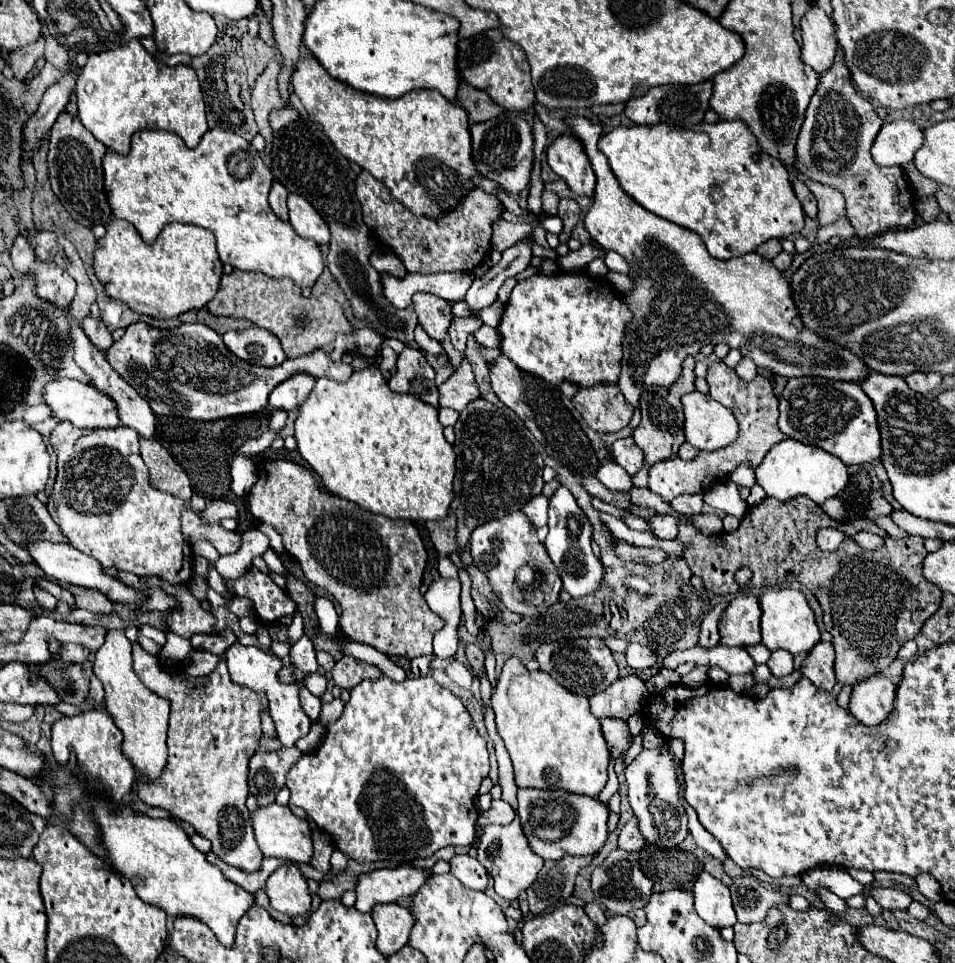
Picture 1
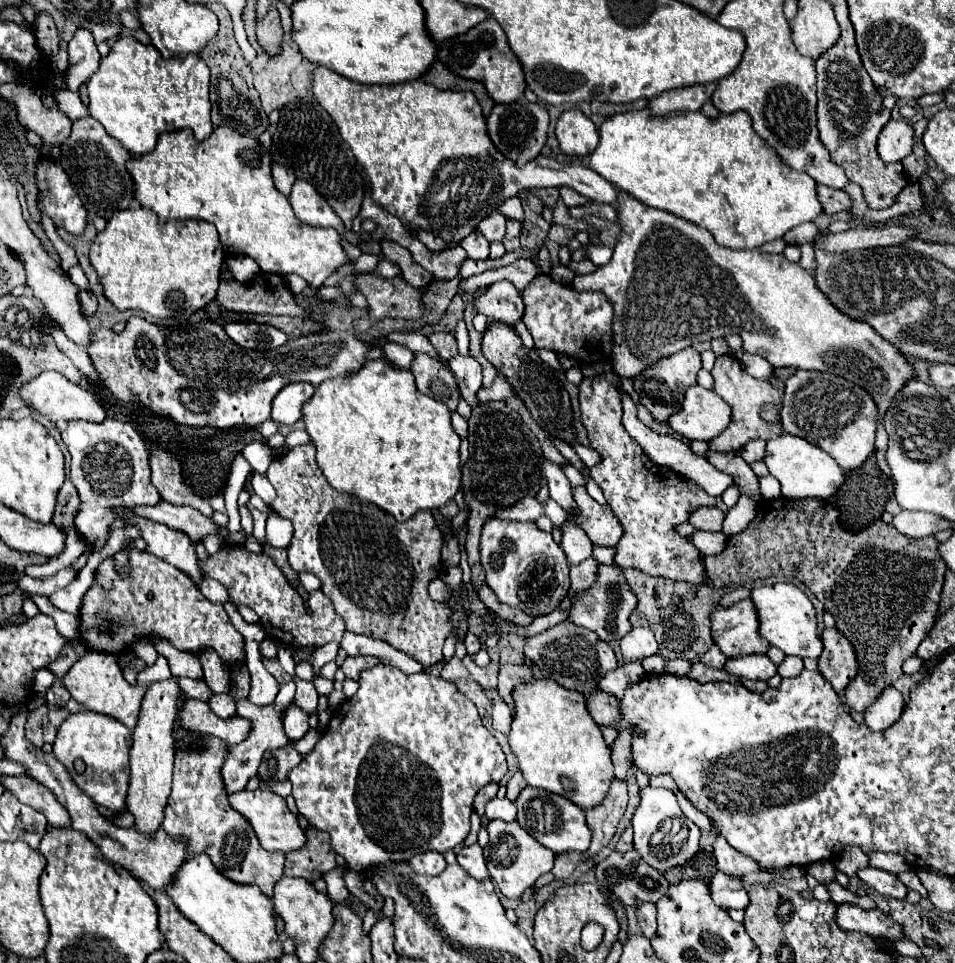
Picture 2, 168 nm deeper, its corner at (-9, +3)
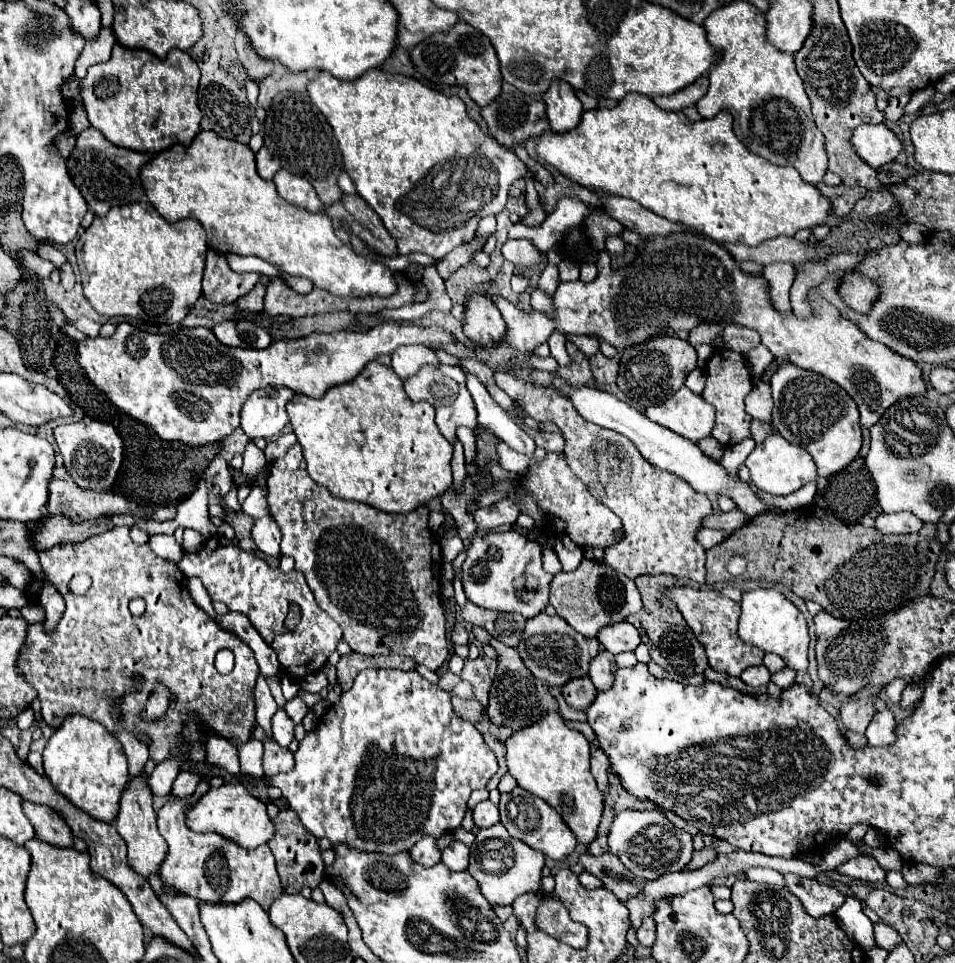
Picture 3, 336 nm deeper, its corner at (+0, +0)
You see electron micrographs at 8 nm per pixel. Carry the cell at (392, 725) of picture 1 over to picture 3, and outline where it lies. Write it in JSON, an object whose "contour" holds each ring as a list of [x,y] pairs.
{"contour":[[[368,669],[362,671],[356,679],[350,691],[342,693],[340,701],[336,705],[332,705],[324,717],[320,717],[320,723],[314,731],[306,733],[306,737],[300,741],[298,751],[294,753],[296,765],[290,773],[280,773],[270,777],[270,783],[280,787],[282,797],[288,801],[288,805],[298,813],[300,821],[304,827],[308,827],[308,831],[312,835],[316,835],[318,839],[328,837],[332,841],[332,845],[348,845],[352,849],[360,849],[360,851],[368,851],[368,853],[400,853],[400,851],[410,851],[412,845],[430,835],[434,839],[440,839],[446,833],[452,833],[460,827],[460,821],[466,813],[466,801],[470,797],[470,793],[474,789],[486,787],[486,783],[496,775],[498,763],[496,763],[496,755],[494,751],[484,743],[484,737],[478,733],[478,729],[460,719],[450,703],[450,693],[440,689],[438,685],[426,681],[424,677],[418,675],[418,671],[400,671],[400,669]]]}

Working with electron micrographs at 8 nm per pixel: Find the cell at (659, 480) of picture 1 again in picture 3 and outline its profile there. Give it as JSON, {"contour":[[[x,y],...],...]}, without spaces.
{"contour":[[[718,347],[718,351],[712,353],[706,365],[706,373],[708,373],[708,379],[706,379],[706,389],[702,391],[702,397],[716,409],[716,425],[712,429],[712,437],[724,447],[736,445],[744,441],[746,437],[750,437],[750,421],[752,421],[750,415],[746,415],[744,411],[744,397],[752,391],[752,381],[744,365],[744,357],[724,347]]]}

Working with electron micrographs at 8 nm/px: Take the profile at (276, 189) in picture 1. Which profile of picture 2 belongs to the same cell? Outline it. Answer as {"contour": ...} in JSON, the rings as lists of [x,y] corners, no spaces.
{"contour":[[[273,162],[273,166],[271,166],[271,174],[273,174],[273,182],[275,182],[277,190],[283,192],[285,196],[289,196],[291,186],[295,182],[295,174],[277,162]]]}

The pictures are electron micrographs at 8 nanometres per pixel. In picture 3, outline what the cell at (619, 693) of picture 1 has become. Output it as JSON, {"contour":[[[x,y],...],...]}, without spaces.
{"contour":[[[602,651],[592,659],[590,663],[590,679],[598,691],[606,691],[614,683],[614,671],[616,671],[616,661],[614,655],[608,655],[608,651]]]}

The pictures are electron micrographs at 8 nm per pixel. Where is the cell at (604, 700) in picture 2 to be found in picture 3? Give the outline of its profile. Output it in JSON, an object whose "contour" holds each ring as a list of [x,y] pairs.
{"contour":[[[588,677],[574,679],[572,683],[566,683],[562,687],[562,695],[570,707],[586,711],[592,705],[592,701],[596,699],[596,687],[592,685],[592,681]]]}

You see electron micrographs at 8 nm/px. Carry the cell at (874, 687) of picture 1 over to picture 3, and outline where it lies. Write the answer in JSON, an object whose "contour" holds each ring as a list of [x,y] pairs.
{"contour":[[[886,707],[884,711],[878,711],[868,729],[866,729],[866,739],[868,745],[872,747],[882,747],[894,741],[894,729],[896,729],[896,721],[894,721],[894,713],[890,707]]]}

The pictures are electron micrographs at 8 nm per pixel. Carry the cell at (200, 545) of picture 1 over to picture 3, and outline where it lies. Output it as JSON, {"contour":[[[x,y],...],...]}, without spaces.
{"contour":[[[184,529],[184,551],[196,553],[196,551],[200,551],[204,547],[204,543],[206,543],[204,535],[200,535],[194,529]]]}

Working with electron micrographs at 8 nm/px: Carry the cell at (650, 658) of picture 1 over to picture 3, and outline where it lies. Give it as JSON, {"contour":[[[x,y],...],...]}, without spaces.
{"contour":[[[626,621],[616,623],[612,627],[604,627],[604,631],[600,631],[598,641],[612,655],[626,653],[626,651],[636,651],[636,647],[642,643],[640,635],[638,635],[638,629],[630,623],[626,623]]]}

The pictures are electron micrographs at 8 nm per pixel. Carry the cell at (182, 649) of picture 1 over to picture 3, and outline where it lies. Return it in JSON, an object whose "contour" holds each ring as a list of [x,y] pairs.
{"contour":[[[126,729],[116,731],[116,739],[122,743],[124,753],[128,757],[128,769],[132,775],[140,775],[140,771],[144,769],[144,763],[150,757],[148,745],[140,743],[140,739],[136,739],[132,733],[128,733]]]}

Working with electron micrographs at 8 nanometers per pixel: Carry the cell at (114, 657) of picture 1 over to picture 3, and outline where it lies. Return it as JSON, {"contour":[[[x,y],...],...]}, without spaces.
{"contour":[[[148,775],[130,777],[130,781],[124,787],[122,793],[124,795],[120,797],[120,809],[118,809],[118,817],[116,817],[116,831],[120,833],[120,837],[128,845],[128,861],[130,861],[132,869],[136,873],[140,873],[142,877],[146,877],[150,873],[158,873],[158,867],[164,861],[164,855],[168,853],[168,847],[166,847],[162,835],[156,829],[156,811],[152,807],[154,793],[150,791]]]}

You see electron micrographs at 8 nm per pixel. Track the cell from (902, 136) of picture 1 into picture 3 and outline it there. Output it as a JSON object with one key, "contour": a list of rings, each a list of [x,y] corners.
{"contour":[[[884,123],[858,127],[852,135],[852,145],[860,159],[864,159],[874,169],[894,161],[902,149],[894,131],[890,131]]]}

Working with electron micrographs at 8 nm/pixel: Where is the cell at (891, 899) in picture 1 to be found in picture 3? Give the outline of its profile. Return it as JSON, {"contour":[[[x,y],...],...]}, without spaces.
{"contour":[[[862,855],[862,857],[850,859],[848,863],[838,867],[838,873],[848,875],[852,879],[868,881],[868,883],[884,883],[886,881],[886,871],[870,855]]]}

